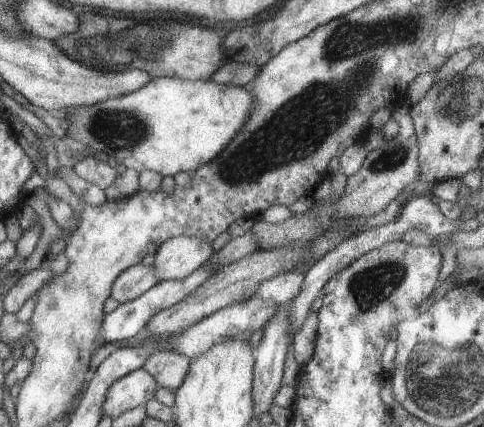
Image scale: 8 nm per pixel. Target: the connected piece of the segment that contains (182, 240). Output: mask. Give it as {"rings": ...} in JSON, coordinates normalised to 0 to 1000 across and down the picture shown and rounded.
{"rings":[[[357,555],[322,585],[314,635],[326,660],[376,653],[417,623],[438,593],[432,564],[409,555]]]}

